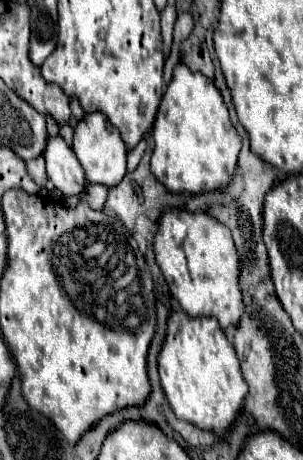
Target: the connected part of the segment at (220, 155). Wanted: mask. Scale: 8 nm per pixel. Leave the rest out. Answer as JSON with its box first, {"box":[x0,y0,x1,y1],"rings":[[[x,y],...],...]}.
{"box":[152,63,242,193],"rings":[[[184,63],[174,67],[172,81],[156,113],[152,137],[152,173],[172,193],[206,193],[224,187],[234,175],[236,159],[242,147],[242,139],[230,121],[220,89],[214,81],[198,71],[194,73]]]}

